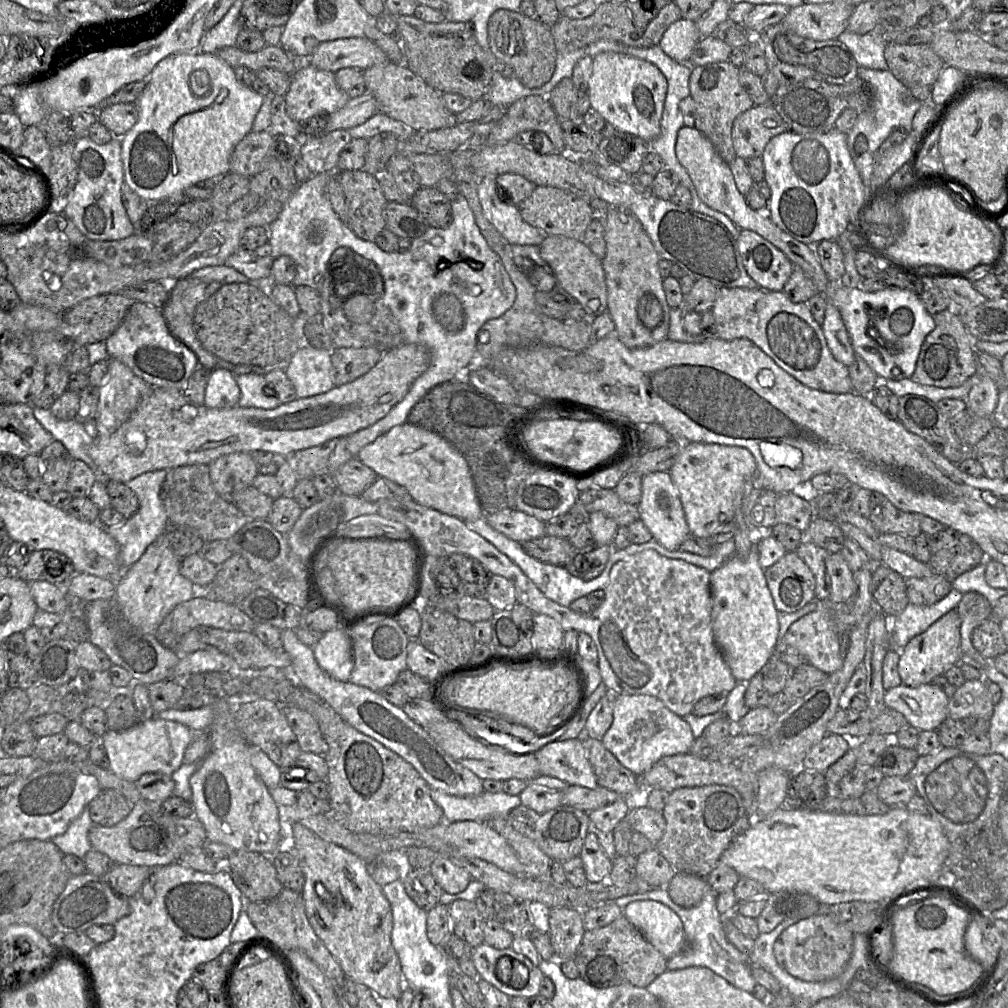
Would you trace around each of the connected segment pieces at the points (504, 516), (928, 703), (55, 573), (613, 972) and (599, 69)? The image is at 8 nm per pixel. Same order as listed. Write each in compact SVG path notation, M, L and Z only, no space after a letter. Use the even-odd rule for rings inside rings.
M518 509L485 514L485 518L493 529L519 543L546 535L545 522Z
M931 683L910 687L905 684L886 690L884 704L906 718L919 731L936 731L948 717L948 700L944 692Z
M43 549L33 550L27 563L13 573L28 583L47 581L54 585L64 585L76 574L76 569L66 555Z
M625 916L619 917L607 926L585 931L574 960L579 977L596 988L625 983L646 988L667 971L668 961Z
M602 52L592 57L589 79L590 106L616 131L651 141L660 134L660 122L667 92L667 81L652 63L628 54Z

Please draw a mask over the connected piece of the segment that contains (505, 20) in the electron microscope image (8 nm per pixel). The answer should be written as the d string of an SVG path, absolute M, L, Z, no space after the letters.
M496 10L489 18L488 42L490 51L499 63L511 66L515 77L527 88L539 88L553 76L557 50L550 28L537 18L529 18L520 12Z

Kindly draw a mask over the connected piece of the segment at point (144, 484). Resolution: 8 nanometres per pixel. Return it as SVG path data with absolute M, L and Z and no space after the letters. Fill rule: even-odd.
M161 469L145 472L132 480L125 482L125 484L136 493L139 500L139 509L135 515L129 519L124 519L120 525L104 527L105 531L119 545L121 575L142 556L146 548L160 534L168 529L168 518L159 497L167 471L168 470L166 469Z

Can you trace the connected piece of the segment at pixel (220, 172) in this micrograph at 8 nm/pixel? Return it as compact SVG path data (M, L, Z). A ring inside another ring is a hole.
M176 53L164 58L146 79L146 88L135 102L138 109L138 121L120 138L125 184L147 202L155 202L170 196L183 196L184 190L195 183L207 179L219 179L224 176L230 170L230 157L234 148L252 131L254 119L262 106L263 100L263 96L254 92L251 88L241 85L236 79L234 69L216 53Z

